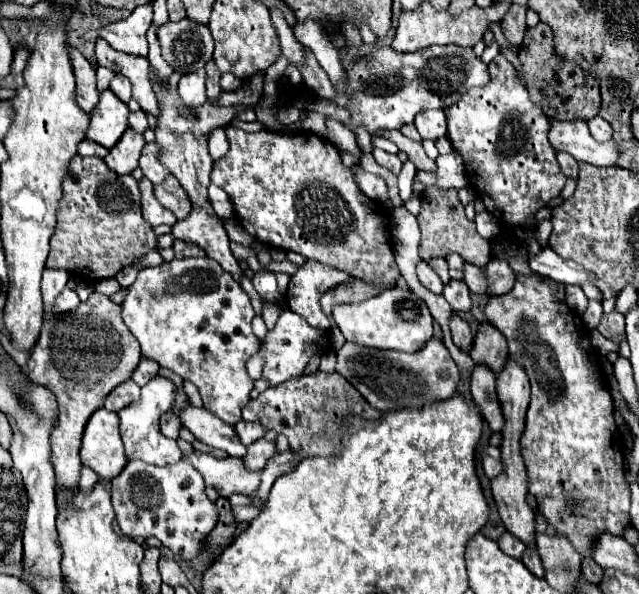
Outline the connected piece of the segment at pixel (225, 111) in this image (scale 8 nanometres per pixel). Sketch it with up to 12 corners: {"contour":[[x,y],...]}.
{"contour":[[151,82],[161,106],[155,128],[159,162],[179,180],[193,206],[207,198],[211,130],[237,108],[183,106]]}

